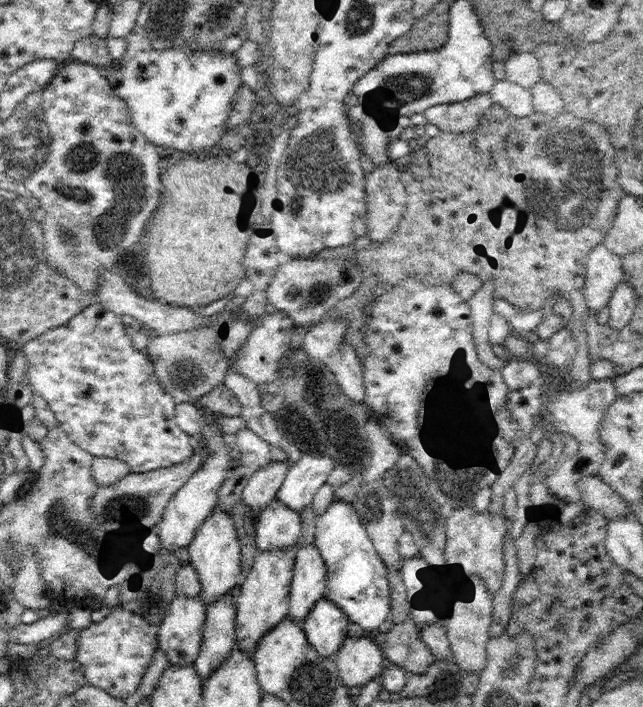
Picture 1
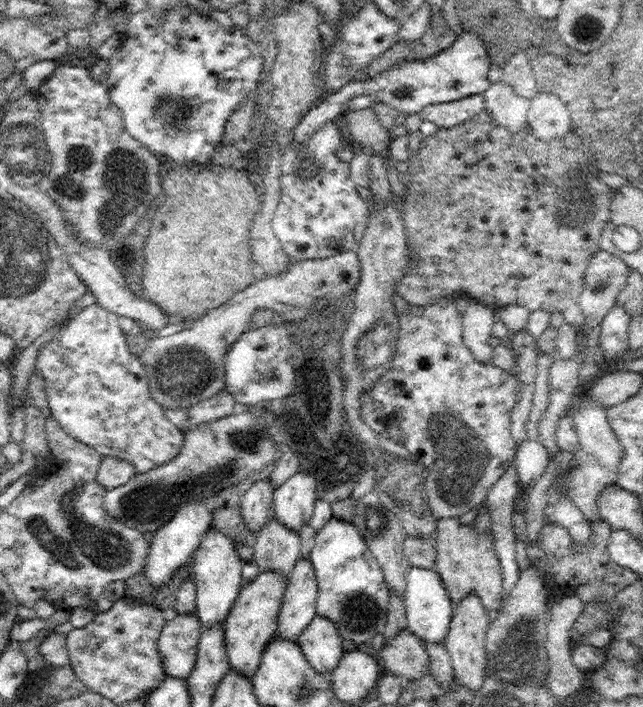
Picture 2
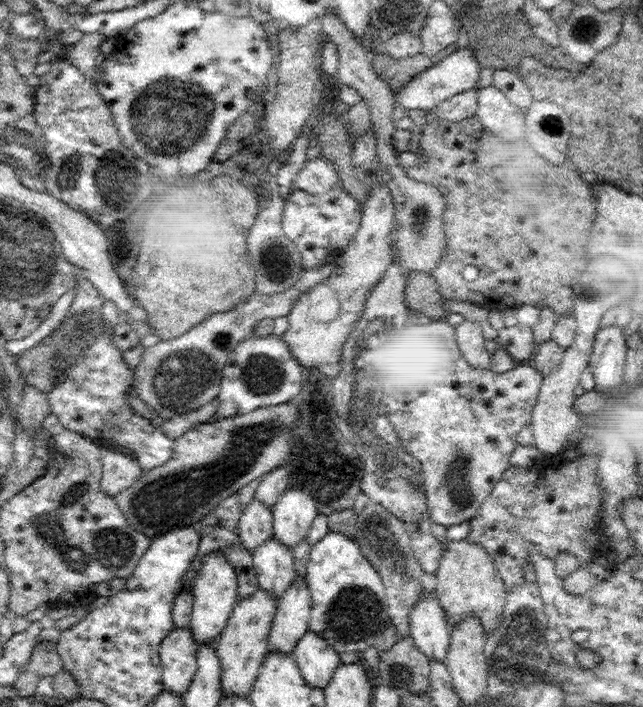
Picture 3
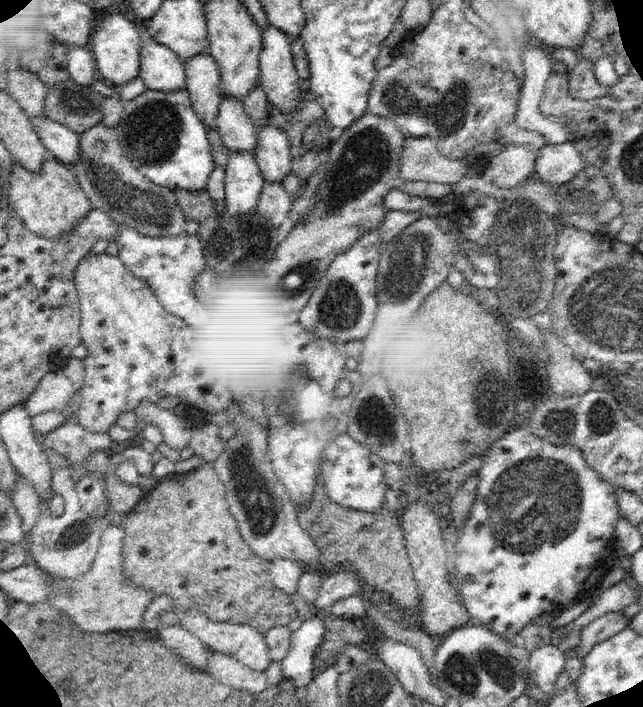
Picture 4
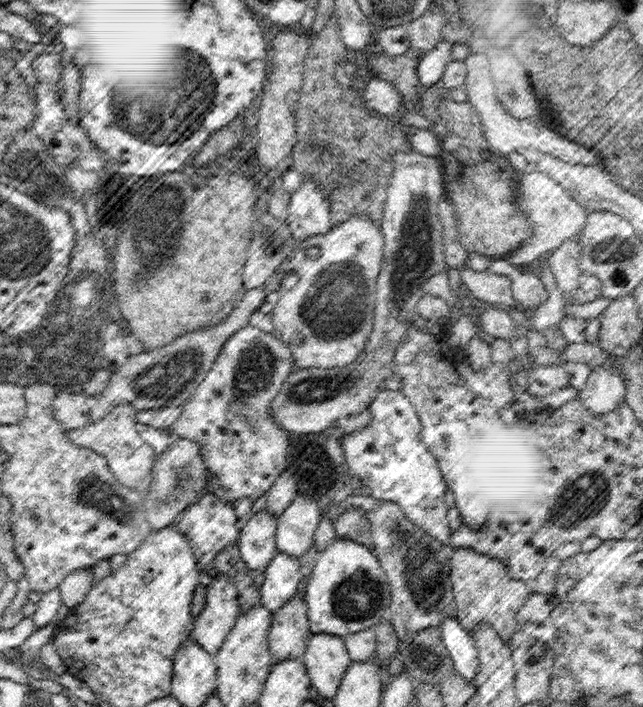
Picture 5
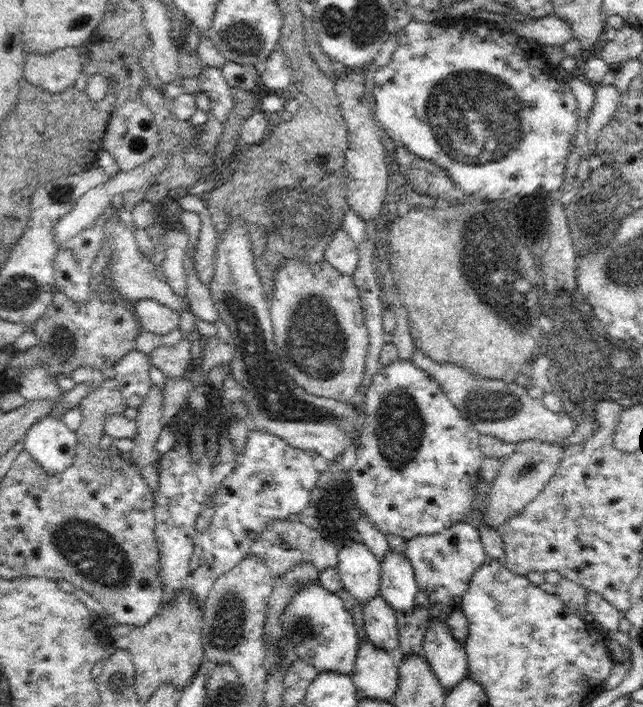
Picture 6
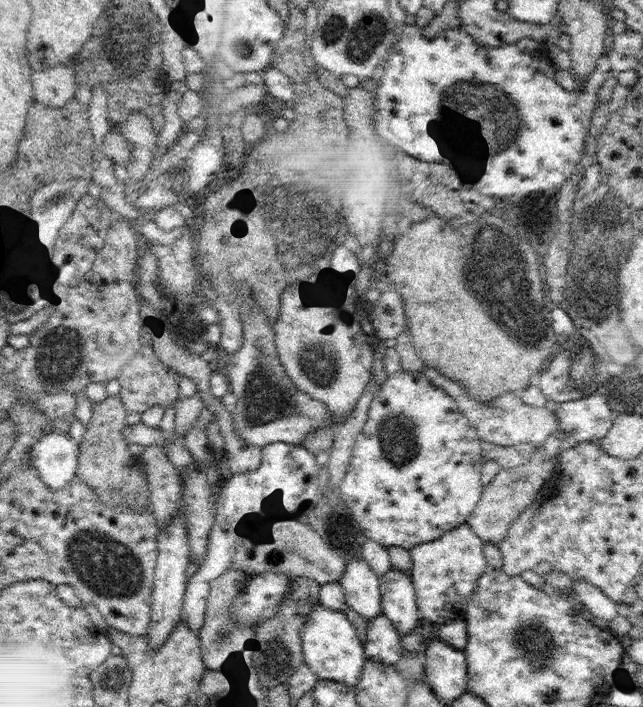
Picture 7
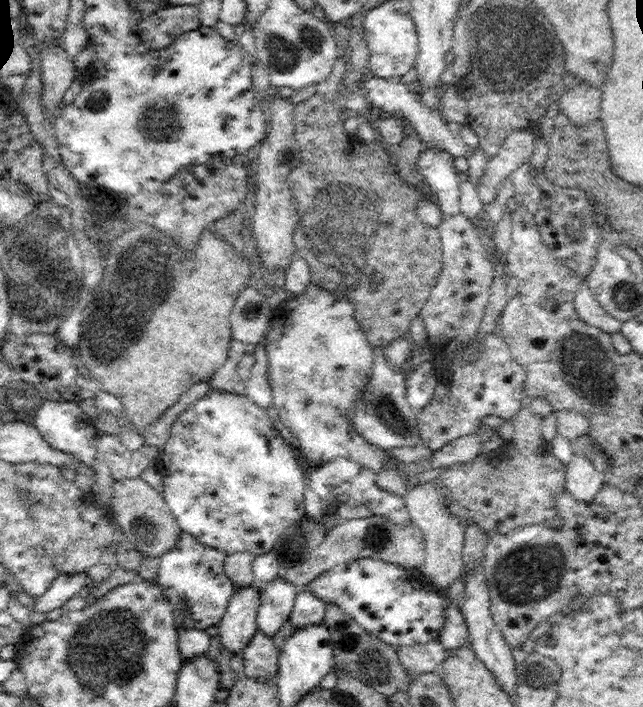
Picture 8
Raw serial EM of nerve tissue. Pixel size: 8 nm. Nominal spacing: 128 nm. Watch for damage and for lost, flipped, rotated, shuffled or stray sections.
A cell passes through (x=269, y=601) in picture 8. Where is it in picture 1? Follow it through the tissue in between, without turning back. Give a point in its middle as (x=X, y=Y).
(x=305, y=479)

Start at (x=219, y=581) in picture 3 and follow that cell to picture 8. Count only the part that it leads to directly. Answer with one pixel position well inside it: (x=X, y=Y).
(x=197, y=687)

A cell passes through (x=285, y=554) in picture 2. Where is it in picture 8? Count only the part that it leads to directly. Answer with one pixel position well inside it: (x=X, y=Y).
(x=260, y=660)

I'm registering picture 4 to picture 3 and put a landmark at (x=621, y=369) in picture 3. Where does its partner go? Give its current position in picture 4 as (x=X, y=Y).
(x=17, y=477)

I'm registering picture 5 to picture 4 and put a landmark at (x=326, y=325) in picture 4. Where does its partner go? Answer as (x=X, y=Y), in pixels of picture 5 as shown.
(x=282, y=344)

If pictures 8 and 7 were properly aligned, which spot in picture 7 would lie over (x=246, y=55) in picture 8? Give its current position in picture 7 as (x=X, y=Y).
(x=396, y=55)

